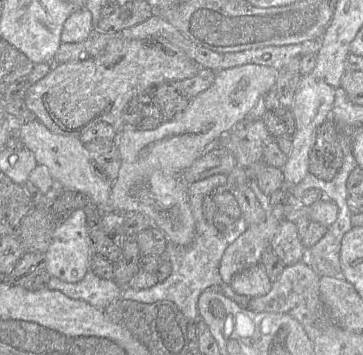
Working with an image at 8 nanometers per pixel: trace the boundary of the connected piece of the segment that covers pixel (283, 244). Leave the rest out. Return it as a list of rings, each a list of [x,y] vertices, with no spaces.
[[[286,219],[280,222],[270,248],[286,266],[294,265],[305,258],[306,248],[300,240],[296,223]]]

